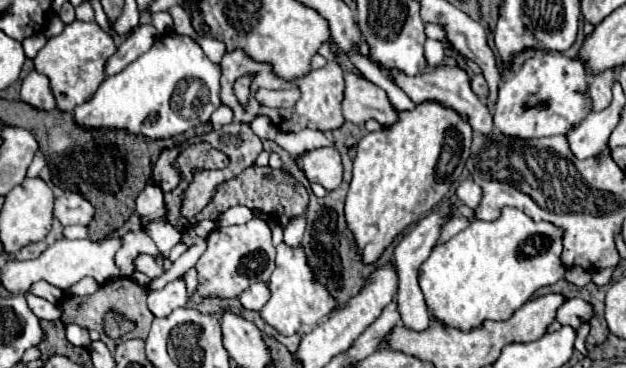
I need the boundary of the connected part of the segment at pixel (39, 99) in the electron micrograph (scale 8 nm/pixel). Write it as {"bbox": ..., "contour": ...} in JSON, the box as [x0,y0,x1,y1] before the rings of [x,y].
{"bbox":[21,71,55,109],"contour":[[[29,71],[29,75],[23,79],[23,87],[21,87],[21,101],[29,103],[31,107],[37,109],[55,109],[55,97],[49,85],[47,75],[39,73],[39,71]]]}

